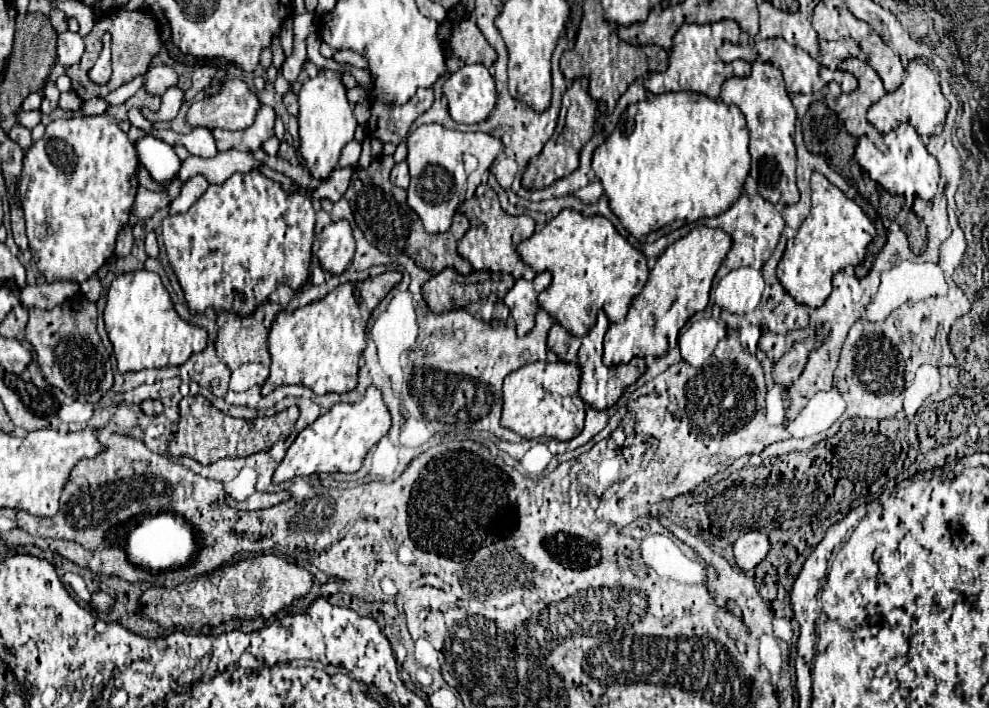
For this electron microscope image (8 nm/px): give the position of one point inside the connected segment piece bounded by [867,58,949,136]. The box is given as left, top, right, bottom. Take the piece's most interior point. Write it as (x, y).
(919, 101)

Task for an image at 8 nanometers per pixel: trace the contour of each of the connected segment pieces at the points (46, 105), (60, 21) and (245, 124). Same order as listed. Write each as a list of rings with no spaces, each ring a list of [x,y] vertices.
[[[47,84],[41,92],[41,112],[43,114],[49,114],[51,110],[57,108],[57,102],[59,102],[59,90],[55,84]]]
[[[53,8],[51,14],[49,14],[49,20],[51,20],[51,24],[53,24],[53,28],[55,28],[57,32],[65,32],[65,30],[67,30],[67,16],[65,16],[61,10]]]
[[[233,78],[217,96],[191,102],[185,120],[191,128],[245,130],[253,124],[259,106],[257,94],[243,80]]]

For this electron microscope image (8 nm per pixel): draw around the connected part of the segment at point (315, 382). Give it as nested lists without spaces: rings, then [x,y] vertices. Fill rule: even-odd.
[[[385,272],[365,282],[347,282],[329,292],[323,300],[311,302],[293,312],[279,312],[269,330],[271,374],[261,388],[267,396],[279,386],[301,384],[315,394],[345,394],[357,386],[359,358],[365,350],[365,328],[371,312],[401,282],[401,272]]]

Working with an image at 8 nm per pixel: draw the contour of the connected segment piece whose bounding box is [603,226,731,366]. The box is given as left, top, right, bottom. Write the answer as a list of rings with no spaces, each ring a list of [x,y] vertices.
[[[699,226],[693,228],[685,238],[671,244],[659,258],[655,268],[649,272],[649,280],[639,296],[633,298],[629,312],[623,322],[611,324],[605,334],[605,366],[627,364],[633,356],[655,356],[661,358],[677,346],[679,330],[685,322],[709,302],[711,280],[731,248],[731,236],[719,228]]]

